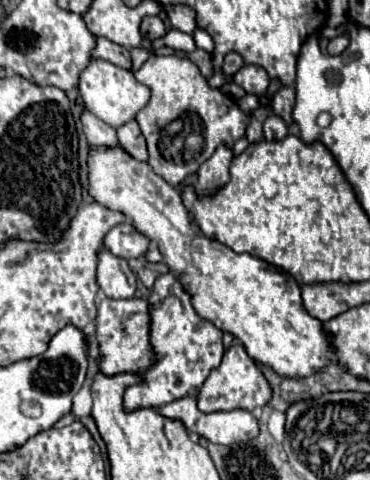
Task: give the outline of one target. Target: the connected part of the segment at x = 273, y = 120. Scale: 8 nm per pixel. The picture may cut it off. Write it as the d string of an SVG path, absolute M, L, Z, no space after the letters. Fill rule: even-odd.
M270 114L270 116L266 118L266 122L264 122L264 138L272 142L272 140L282 140L286 134L288 134L286 122L284 122L280 116Z

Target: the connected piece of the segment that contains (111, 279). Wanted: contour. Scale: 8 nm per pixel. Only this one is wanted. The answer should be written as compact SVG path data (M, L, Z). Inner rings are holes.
M108 250L98 256L96 280L108 298L132 298L136 292L136 276L132 274L128 262Z

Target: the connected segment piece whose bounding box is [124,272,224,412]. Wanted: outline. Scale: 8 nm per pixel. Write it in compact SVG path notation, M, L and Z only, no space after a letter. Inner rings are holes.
M164 274L156 278L154 288L150 290L150 348L154 352L154 364L146 370L138 372L140 382L132 384L124 392L124 408L126 412L134 412L140 408L160 408L178 398L184 398L196 392L212 368L222 362L224 346L222 346L222 330L216 328L210 320L200 318L182 284L174 278L174 274Z

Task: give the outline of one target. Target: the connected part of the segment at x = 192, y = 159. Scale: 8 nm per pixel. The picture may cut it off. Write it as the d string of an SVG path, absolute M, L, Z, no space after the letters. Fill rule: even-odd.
M152 54L134 76L152 90L150 102L136 114L136 122L148 142L148 164L168 184L180 186L190 174L198 172L204 158L208 160L220 144L232 146L246 134L246 114L242 114L240 108L220 90L210 88L206 78L200 74L200 68L188 58ZM194 132L200 132L202 136L202 150L188 156L186 138Z

